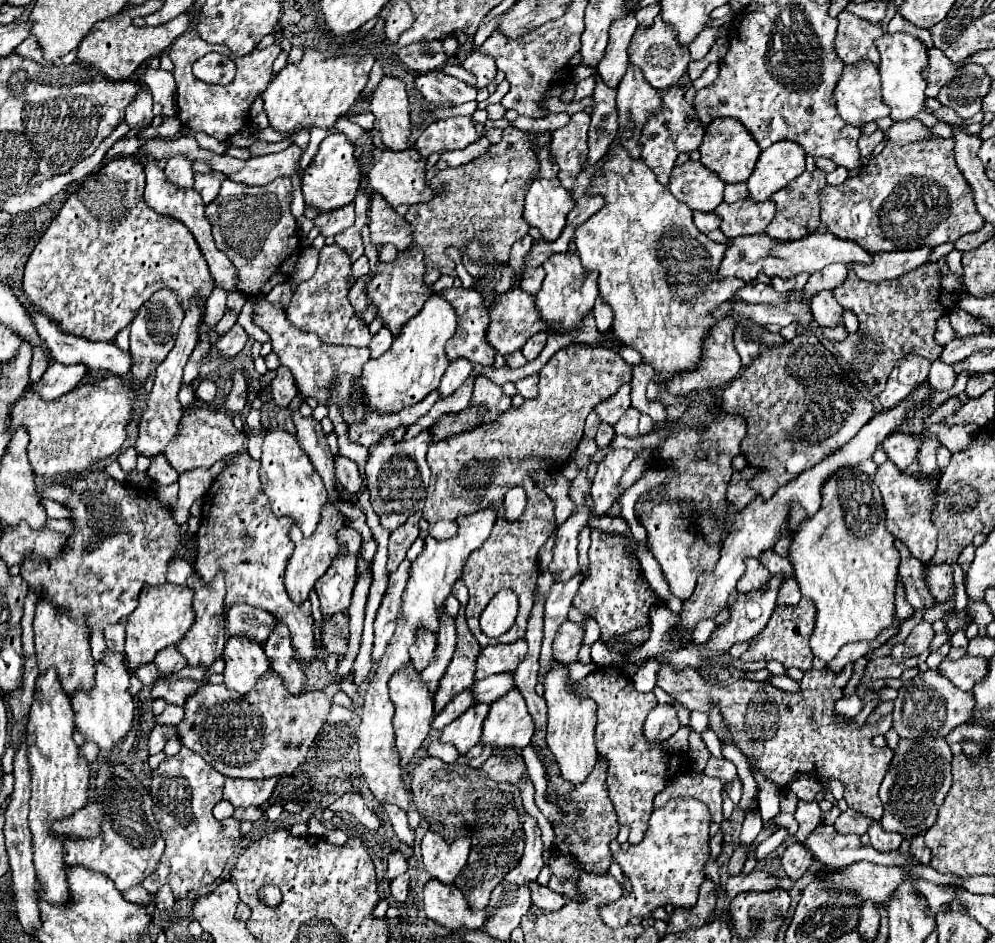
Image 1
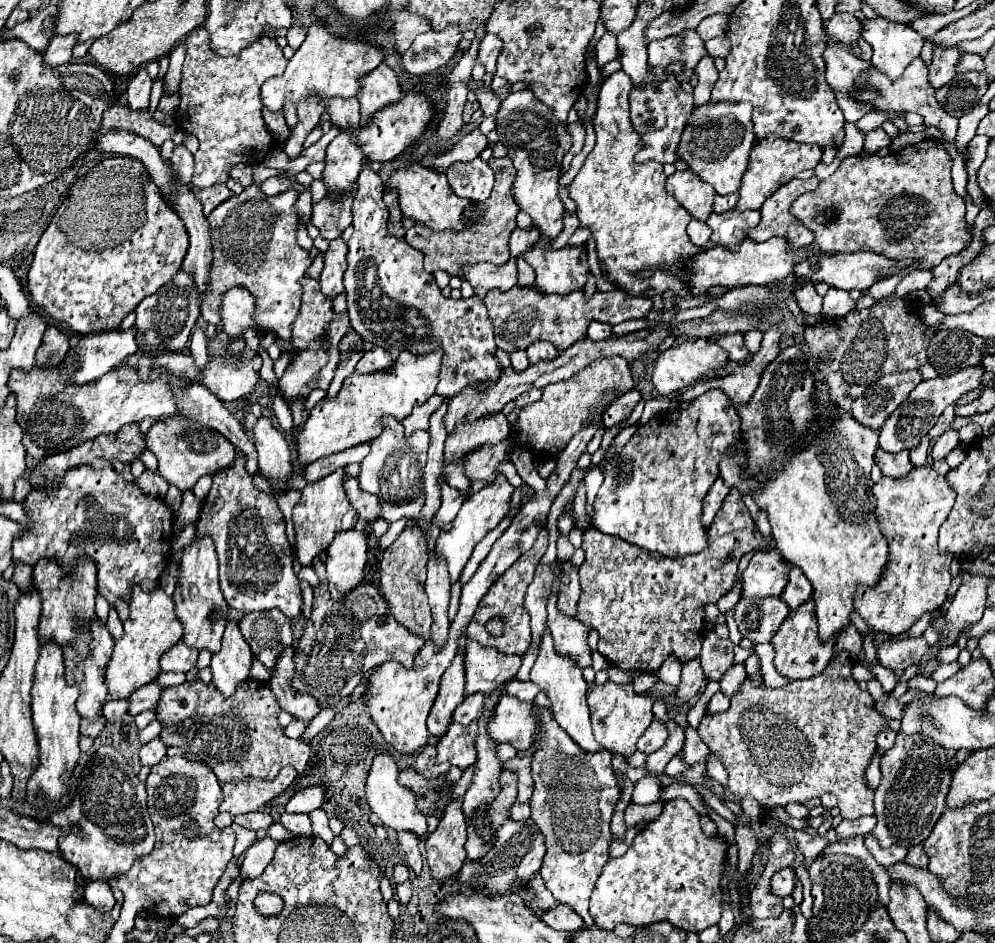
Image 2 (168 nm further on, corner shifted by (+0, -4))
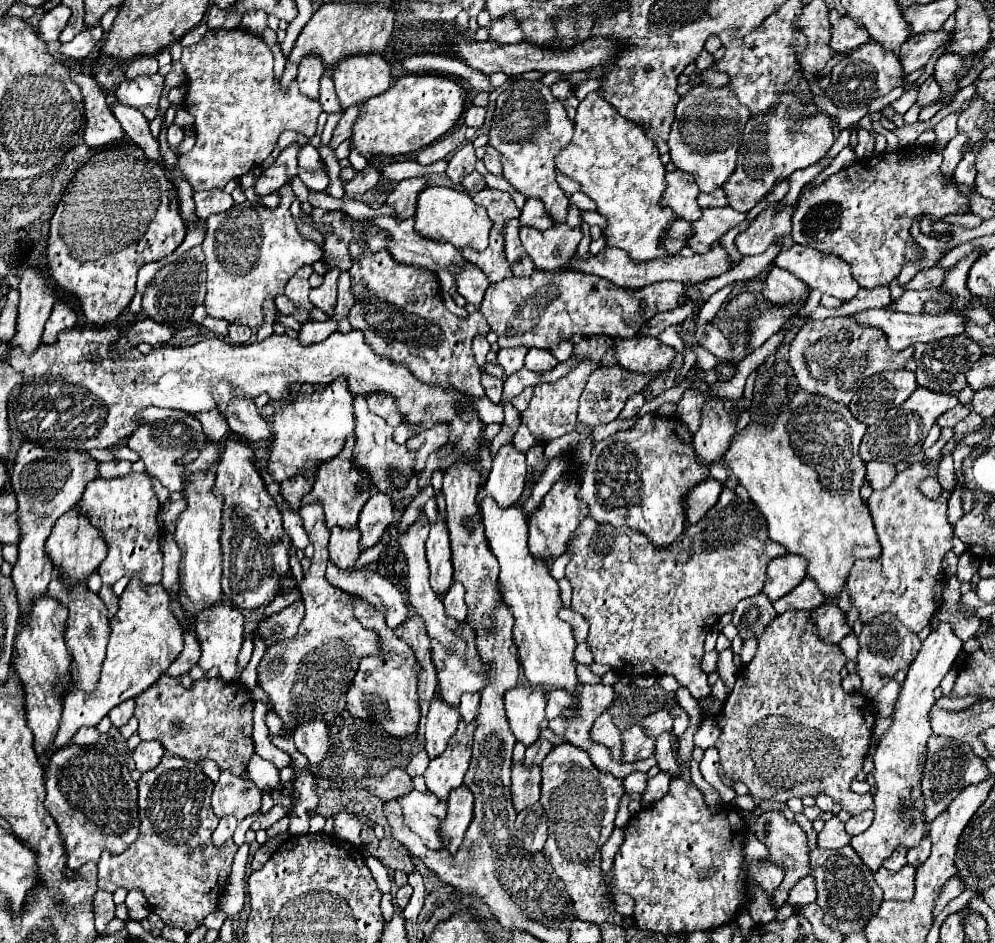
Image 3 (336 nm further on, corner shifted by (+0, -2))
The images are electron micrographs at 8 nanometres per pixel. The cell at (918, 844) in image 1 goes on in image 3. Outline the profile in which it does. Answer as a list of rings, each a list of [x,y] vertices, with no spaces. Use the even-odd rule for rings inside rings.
[[[924,835],[924,839],[908,851],[908,865],[918,869],[928,859],[928,855],[930,855],[930,839],[928,839],[928,835]]]

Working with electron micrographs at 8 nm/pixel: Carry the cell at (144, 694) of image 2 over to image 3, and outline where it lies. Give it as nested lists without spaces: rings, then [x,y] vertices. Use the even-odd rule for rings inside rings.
[[[134,699],[126,701],[126,703],[118,705],[118,707],[114,707],[108,717],[110,717],[110,721],[112,721],[114,727],[122,727],[122,725],[128,723],[128,719],[132,717],[132,713],[134,713]]]

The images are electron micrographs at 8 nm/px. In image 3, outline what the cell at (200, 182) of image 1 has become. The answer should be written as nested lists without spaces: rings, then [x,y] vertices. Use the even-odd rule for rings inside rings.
[[[222,189],[198,191],[198,193],[194,193],[194,203],[196,203],[196,215],[200,219],[208,219],[210,215],[224,213],[234,205],[232,195],[224,193]]]

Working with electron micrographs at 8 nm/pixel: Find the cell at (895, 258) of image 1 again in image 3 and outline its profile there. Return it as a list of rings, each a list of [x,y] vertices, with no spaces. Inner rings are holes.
[[[794,243],[776,255],[774,265],[790,271],[810,289],[818,289],[842,301],[850,301],[858,293],[858,283],[850,277],[850,265],[846,267],[838,257],[822,257],[822,253],[810,247]]]

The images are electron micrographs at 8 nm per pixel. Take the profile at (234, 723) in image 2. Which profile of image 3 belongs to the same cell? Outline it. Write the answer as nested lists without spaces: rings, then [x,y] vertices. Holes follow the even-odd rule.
[[[162,675],[152,687],[136,697],[134,717],[140,721],[138,735],[142,741],[160,741],[168,755],[186,761],[216,761],[220,771],[242,775],[254,753],[252,743],[252,707],[246,687],[240,683],[224,685],[218,679],[200,679],[194,687],[184,689],[178,679]]]

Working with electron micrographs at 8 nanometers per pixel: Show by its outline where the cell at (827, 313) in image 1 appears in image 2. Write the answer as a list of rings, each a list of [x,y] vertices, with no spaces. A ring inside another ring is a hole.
[[[806,283],[798,291],[794,291],[794,297],[796,297],[796,303],[802,309],[802,313],[818,315],[818,317],[822,315],[822,297],[816,293],[812,283]]]

